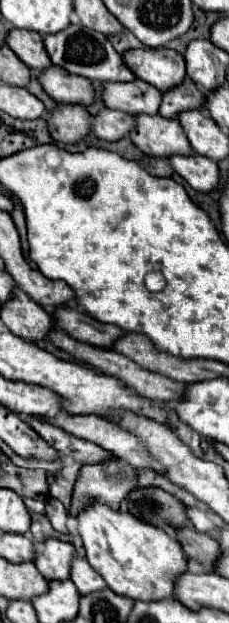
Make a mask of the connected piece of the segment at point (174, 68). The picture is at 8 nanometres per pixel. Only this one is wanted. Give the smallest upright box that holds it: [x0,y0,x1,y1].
[123,47,185,91]

